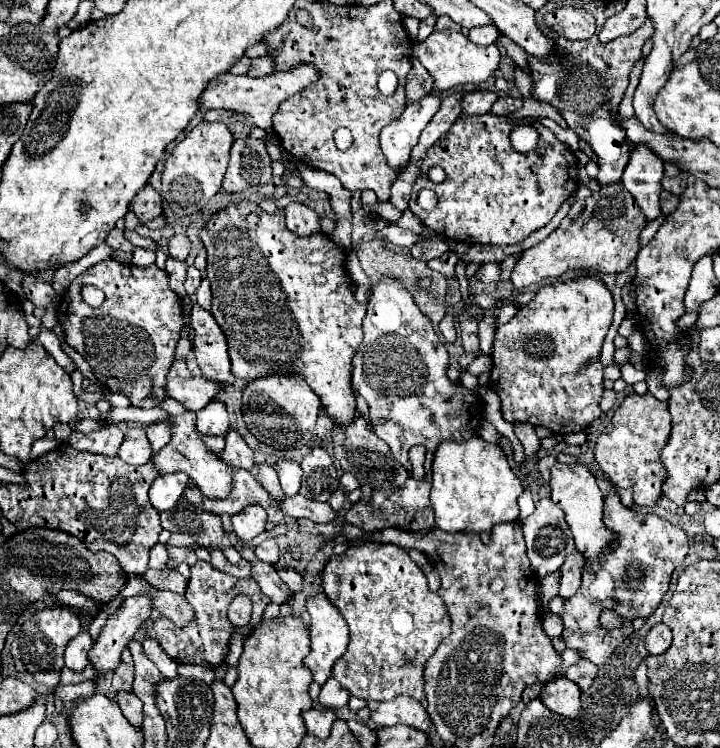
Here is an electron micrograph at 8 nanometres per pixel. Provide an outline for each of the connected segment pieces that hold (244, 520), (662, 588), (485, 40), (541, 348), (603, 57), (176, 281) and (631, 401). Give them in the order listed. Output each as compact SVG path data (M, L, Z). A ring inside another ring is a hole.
M253 505L249 509L243 509L241 513L231 517L233 523L233 531L239 539L243 541L251 541L253 537L257 537L259 533L265 531L265 523L267 523L267 513L263 507Z
M615 487L605 495L603 523L617 537L601 551L597 561L585 559L581 587L571 599L565 601L565 607L559 615L563 621L561 637L565 645L577 649L581 659L589 659L595 665L603 665L625 641L625 637L633 633L633 619L639 615L649 617L655 613L669 589L673 569L681 565L689 551L687 535L681 527L671 525L657 515L629 511L621 505ZM603 609L613 611L623 619L623 623L617 629L605 629L599 621Z
M483 25L469 31L469 39L477 45L491 45L497 41L497 37L499 37L499 31L493 25Z
M599 277L543 285L531 303L495 331L489 389L501 397L503 419L541 425L557 435L583 431L599 419L603 367L597 357L611 321L613 295Z
M649 19L635 33L619 37L607 45L599 41L597 33L589 41L569 41L561 35L555 35L551 39L555 39L557 57L549 57L549 61L537 61L535 57L527 59L533 79L533 99L553 105L563 115L569 129L589 143L599 159L597 179L601 185L619 183L629 161L625 129L613 121L613 115L619 109L623 93L629 85L629 73L641 59L641 47L651 35L653 25Z
M169 257L167 259L167 273L169 273L169 289L173 289L181 299L185 297L185 273L187 273L187 263Z
M651 393L629 395L615 409L611 423L603 429L595 443L595 461L605 471L609 481L621 489L633 489L633 501L639 507L651 507L661 497L661 485L667 477L661 465L661 449L669 439L671 417L667 403L657 401Z

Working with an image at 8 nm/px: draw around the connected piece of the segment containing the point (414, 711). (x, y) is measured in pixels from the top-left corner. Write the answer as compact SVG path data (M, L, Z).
M399 695L393 701L367 701L371 717L367 721L369 729L407 725L419 731L431 729L431 717L423 709L423 705L407 695Z

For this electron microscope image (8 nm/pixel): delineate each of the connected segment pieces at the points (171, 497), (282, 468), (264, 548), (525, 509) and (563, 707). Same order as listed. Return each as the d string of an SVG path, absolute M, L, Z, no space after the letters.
M181 471L157 477L149 489L151 505L159 511L169 511L183 495L187 483L189 483L189 477L187 473L181 473Z
M277 461L273 467L279 475L281 487L285 491L285 495L295 495L299 493L299 483L301 483L301 465L295 461Z
M267 539L267 541L263 541L257 549L255 549L255 553L257 553L257 557L261 559L261 561L265 561L265 563L277 563L277 559L279 559L279 547L277 547L277 543L273 541L273 539Z
M525 489L525 491L521 493L521 497L519 497L519 509L521 509L519 521L527 519L527 517L533 513L533 509L535 509L535 503L533 503L533 499L531 499L531 491L529 491L529 489Z
M559 677L559 679L553 679L545 685L545 689L541 691L541 701L553 711L553 713L559 713L559 715L565 715L565 717L575 717L581 709L581 689L565 679L565 677Z

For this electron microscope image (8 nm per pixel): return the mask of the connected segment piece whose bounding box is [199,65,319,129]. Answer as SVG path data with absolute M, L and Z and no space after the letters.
M301 65L297 69L291 69L287 73L271 73L267 77L259 77L253 79L249 75L231 75L231 73L221 73L219 77L215 77L205 91L201 93L199 105L203 111L211 111L211 109L225 109L225 111L233 111L233 113L243 113L247 117L253 119L253 123L261 129L269 129L271 127L271 119L273 113L279 109L279 105L299 93L305 85L313 83L319 79L319 73L311 67L311 65Z

